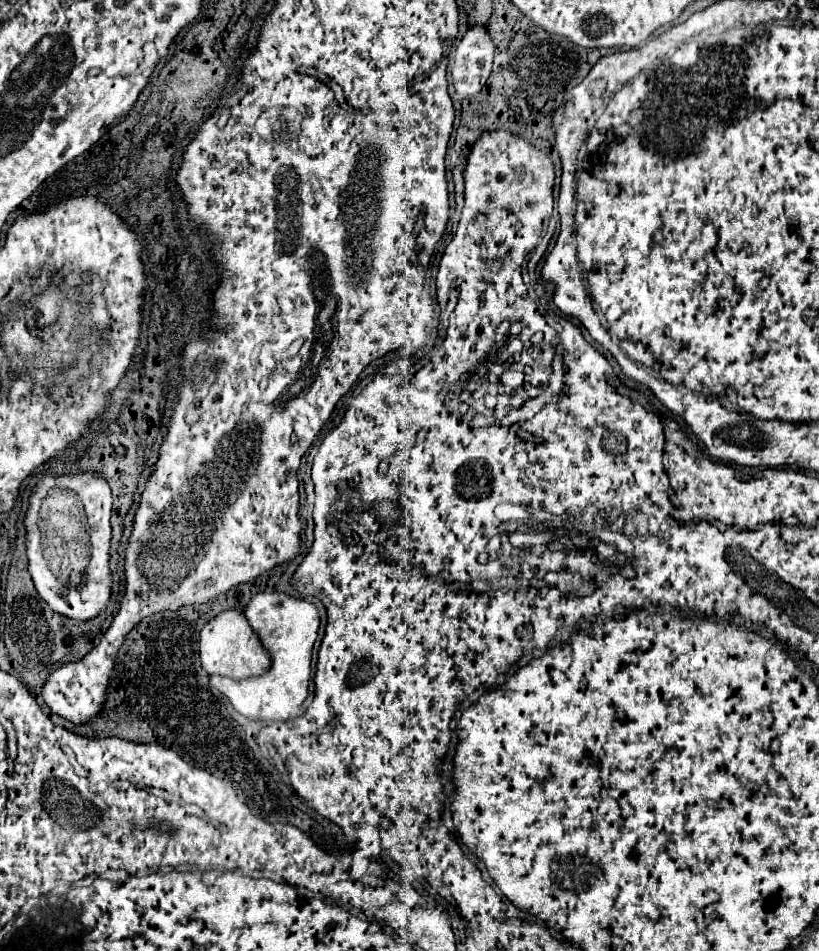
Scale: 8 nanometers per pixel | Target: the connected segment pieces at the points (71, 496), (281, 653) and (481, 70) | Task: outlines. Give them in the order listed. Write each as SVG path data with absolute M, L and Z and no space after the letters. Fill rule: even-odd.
M100 471L46 473L34 485L24 519L28 571L52 611L84 621L106 607L112 587L108 569L110 511L112 493ZM66 587L68 591L62 593Z
M278 591L256 593L246 605L244 615L250 621L252 629L262 637L262 643L270 651L274 665L262 677L252 677L244 681L212 675L210 685L216 687L222 695L226 695L232 707L246 719L270 721L272 711L274 711L274 721L286 721L298 717L302 703L308 697L310 655L320 627L320 615L316 605L300 597L292 597Z
M472 27L454 51L452 83L460 99L474 97L492 73L494 45L484 27Z

